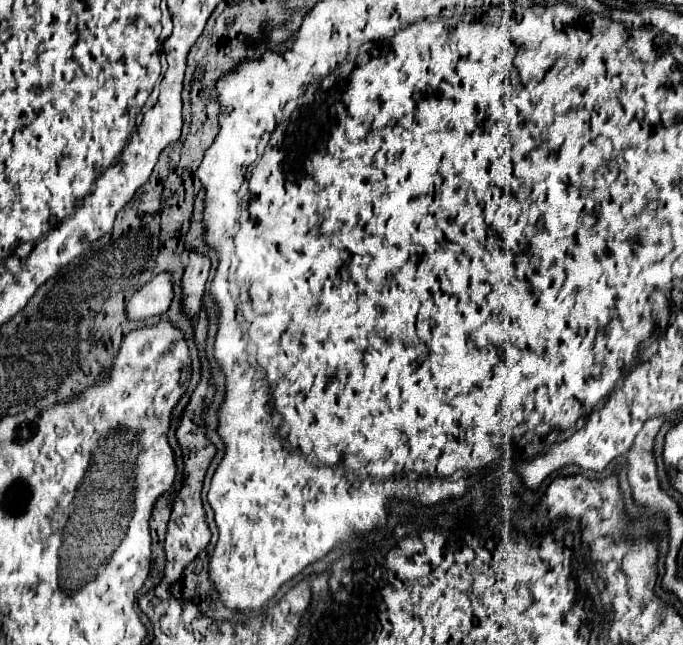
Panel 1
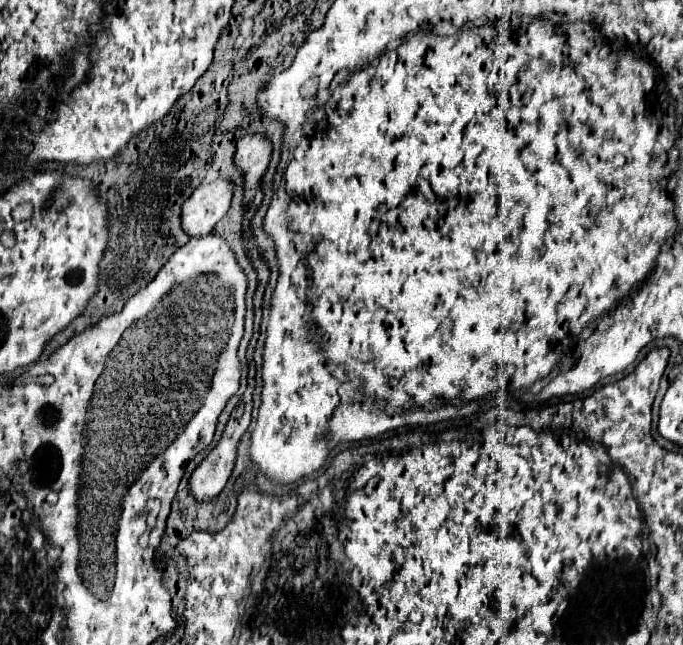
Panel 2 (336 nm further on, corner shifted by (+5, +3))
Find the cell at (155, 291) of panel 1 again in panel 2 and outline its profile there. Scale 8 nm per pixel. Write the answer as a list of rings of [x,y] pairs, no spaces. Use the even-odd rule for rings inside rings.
[[[211,180],[201,184],[181,208],[181,228],[189,238],[209,234],[225,216],[231,202],[231,184],[227,180]]]

